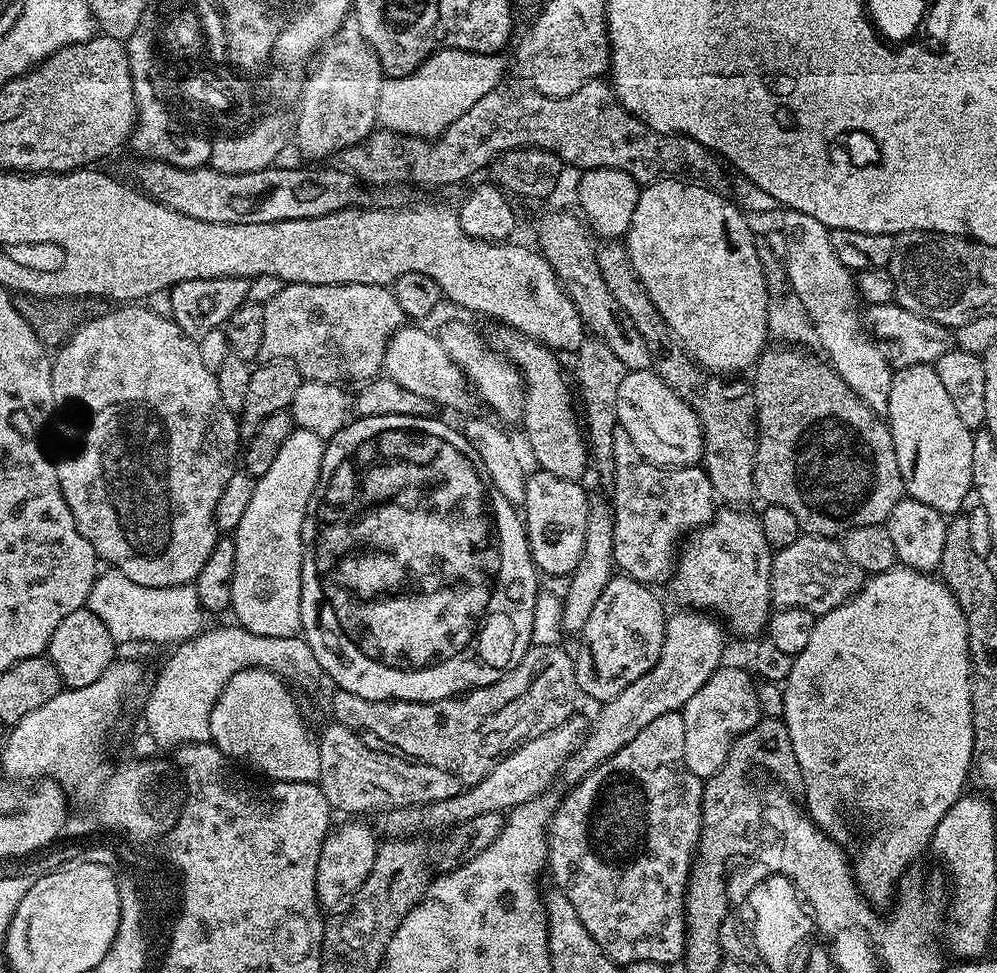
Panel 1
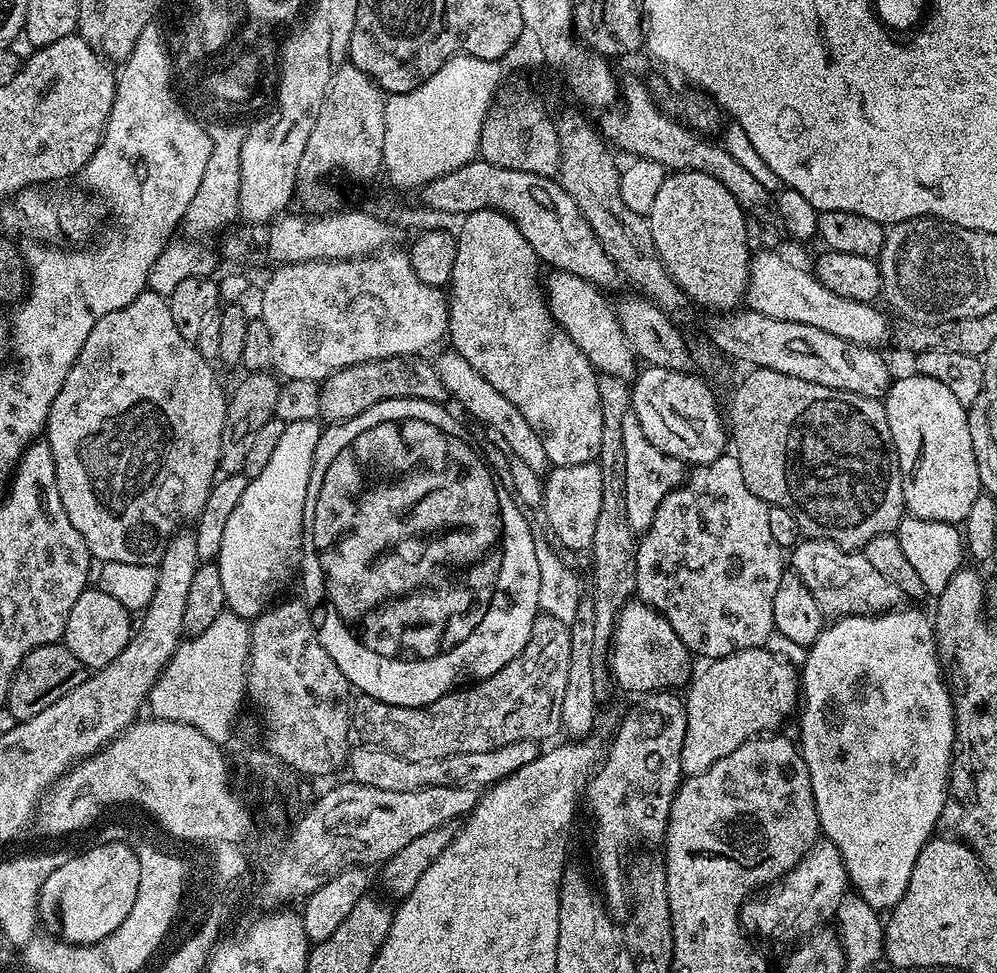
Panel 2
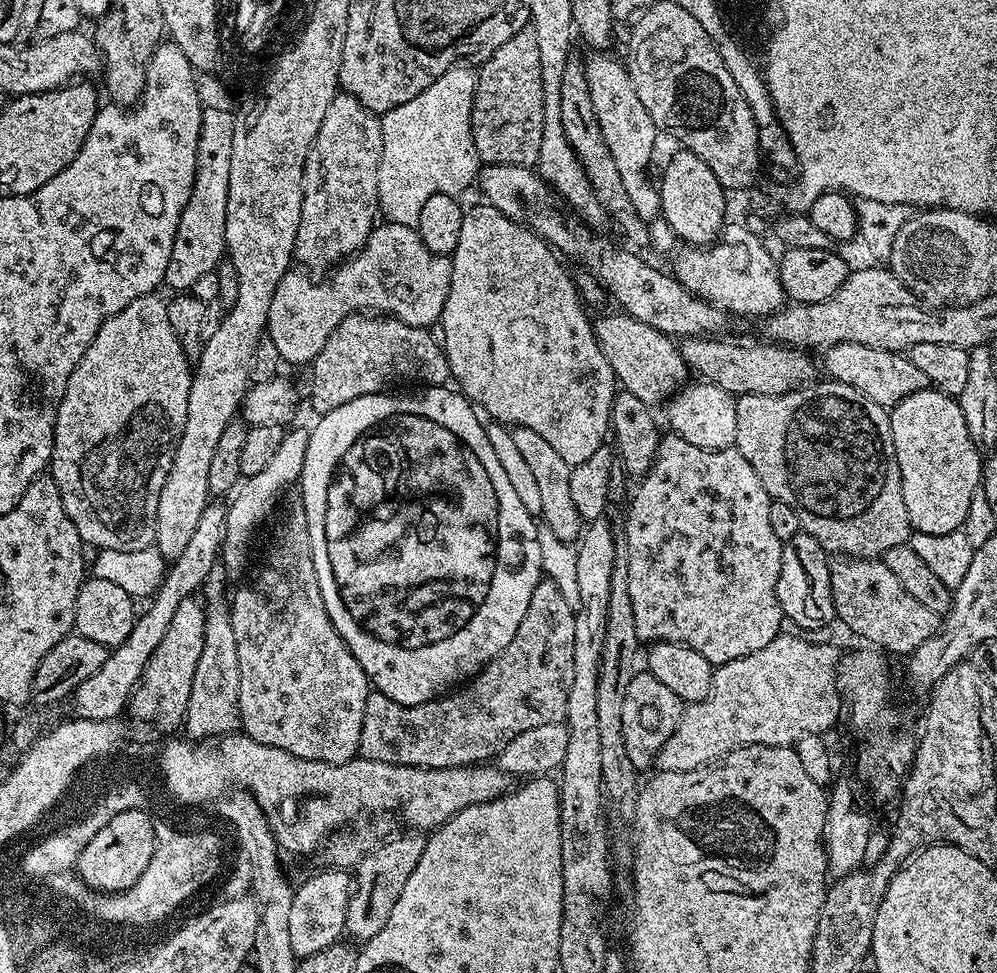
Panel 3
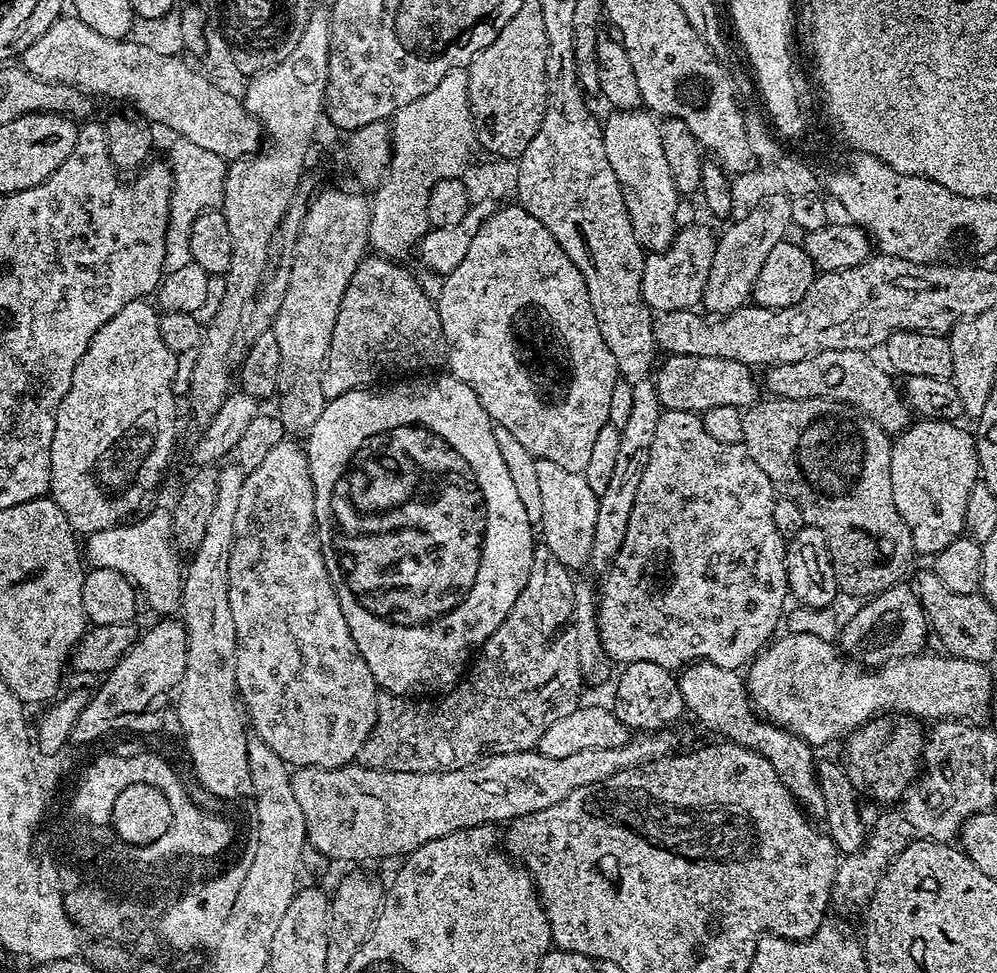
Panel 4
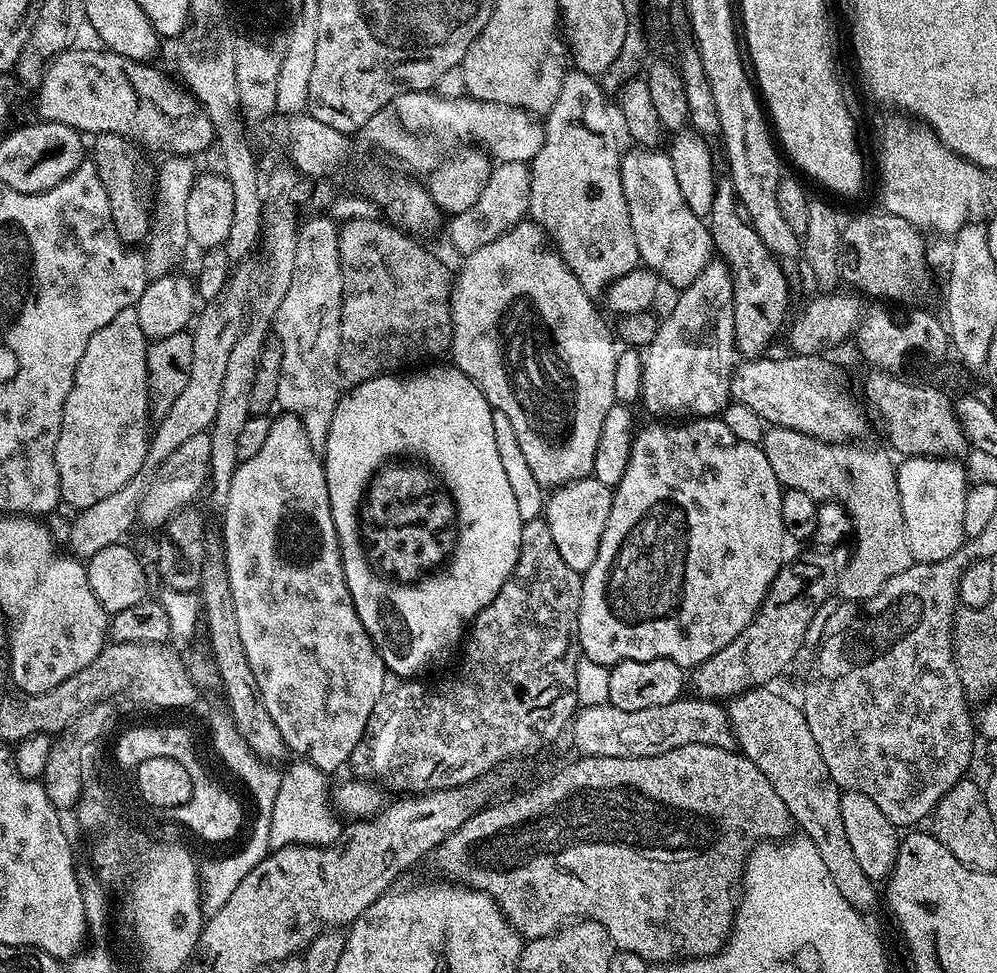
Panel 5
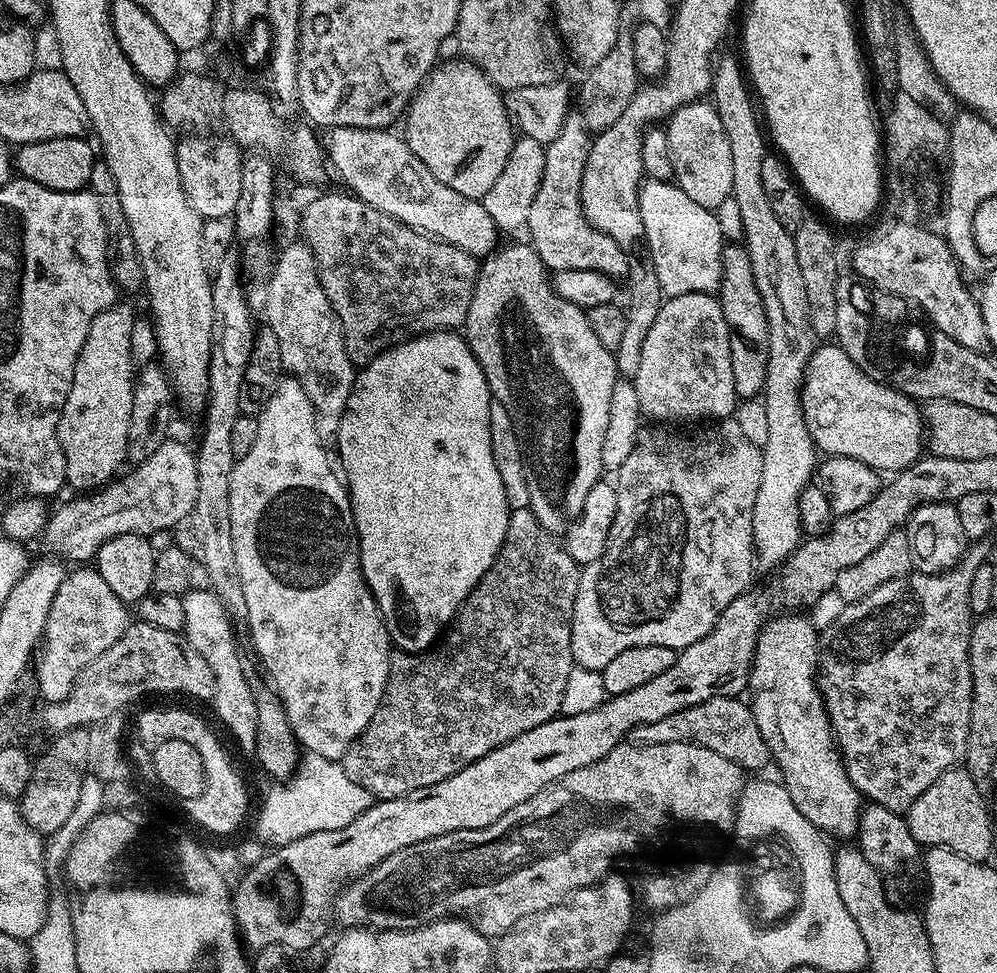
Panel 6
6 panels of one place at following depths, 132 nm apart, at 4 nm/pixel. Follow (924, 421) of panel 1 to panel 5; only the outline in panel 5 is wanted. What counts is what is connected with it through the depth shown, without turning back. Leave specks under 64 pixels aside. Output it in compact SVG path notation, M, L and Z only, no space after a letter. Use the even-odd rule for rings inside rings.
M909 456L903 463L897 467L896 481L910 554L918 564L942 562L942 558L950 558L954 550L961 548L966 539L962 521L970 479L956 458Z

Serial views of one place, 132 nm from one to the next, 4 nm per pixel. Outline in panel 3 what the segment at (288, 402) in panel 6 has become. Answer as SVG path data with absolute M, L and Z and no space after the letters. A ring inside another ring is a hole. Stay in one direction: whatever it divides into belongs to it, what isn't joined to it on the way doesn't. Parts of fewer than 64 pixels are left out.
M295 506L284 516L284 521L276 528L268 549L264 552L264 565L256 572L256 577L249 584L244 584L230 596L230 611L234 626L234 639L238 641L238 702L240 703L240 724L251 740L262 742L266 746L278 746L278 750L286 750L298 758L317 760L327 764L345 764L348 760L357 759L362 738L362 718L366 714L366 698L370 691L368 676L362 670L358 658L346 646L346 642L334 630L330 618L326 614L326 606L322 602L322 594L318 590L318 578L314 574L314 558L310 550L310 534L306 526L306 514L303 507Z

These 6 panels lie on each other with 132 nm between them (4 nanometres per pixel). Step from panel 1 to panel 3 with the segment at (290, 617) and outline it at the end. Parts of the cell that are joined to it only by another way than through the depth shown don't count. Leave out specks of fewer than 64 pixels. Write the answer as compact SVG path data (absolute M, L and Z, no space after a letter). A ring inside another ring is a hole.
M292 426L287 429L282 438L282 443L278 445L278 450L274 453L274 458L270 458L270 463L261 472L247 477L235 489L234 495L228 504L226 514L226 530L224 531L224 547L222 549L222 564L224 562L229 573L236 572L248 560L248 543L252 540L252 535L256 532L256 527L267 518L272 512L272 507L280 500L280 492L284 492L288 487L295 485L302 474L302 466L306 458L306 446L308 445L309 429L296 428Z

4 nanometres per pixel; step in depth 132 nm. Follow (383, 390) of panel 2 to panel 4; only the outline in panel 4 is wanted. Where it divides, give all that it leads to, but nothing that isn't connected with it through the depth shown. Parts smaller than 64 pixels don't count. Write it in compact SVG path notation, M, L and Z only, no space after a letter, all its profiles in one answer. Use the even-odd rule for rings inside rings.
M368 254L358 270L354 270L354 278L350 278L350 286L346 286L346 294L342 294L342 306L338 306L338 318L334 322L334 334L330 334L330 350L322 370L325 401L342 398L342 394L359 388L371 389L384 382L379 380L387 376L408 378L413 374L427 373L424 372L427 368L445 367L448 351L436 301L425 292L423 283L415 280L400 264L403 263L387 256Z

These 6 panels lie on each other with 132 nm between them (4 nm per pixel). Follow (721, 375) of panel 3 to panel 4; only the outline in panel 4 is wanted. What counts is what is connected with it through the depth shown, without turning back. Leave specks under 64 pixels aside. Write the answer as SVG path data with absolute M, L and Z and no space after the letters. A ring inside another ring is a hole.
M826 350L802 362L771 365L767 369L768 388L772 391L769 393L781 400L822 398L842 402L878 422L884 432L899 434L913 423L914 413L908 407L901 385L892 381L893 373L883 363L875 364L872 358L869 353L858 350Z

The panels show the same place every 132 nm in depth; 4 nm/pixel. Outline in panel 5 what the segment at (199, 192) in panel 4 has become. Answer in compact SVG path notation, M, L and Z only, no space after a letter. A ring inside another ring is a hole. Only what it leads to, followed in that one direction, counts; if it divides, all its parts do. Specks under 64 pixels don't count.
M168 156L156 176L156 208L154 204L154 219L152 231L146 241L144 261L149 280L157 280L169 275L172 268L184 256L184 247L189 247L190 241L186 228L186 198L198 177L198 170L193 161L186 156Z

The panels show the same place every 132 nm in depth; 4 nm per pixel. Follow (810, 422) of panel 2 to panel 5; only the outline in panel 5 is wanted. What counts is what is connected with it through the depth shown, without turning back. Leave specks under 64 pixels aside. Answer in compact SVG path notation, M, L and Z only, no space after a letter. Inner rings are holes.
M769 427L765 431L762 447L770 466L774 466L774 474L778 482L784 488L794 490L806 490L813 494L820 492L840 492L839 503L843 504L848 515L852 517L854 540L856 545L851 545L848 565L840 575L839 595L848 602L859 602L874 598L894 574L902 574L914 563L910 554L910 546L906 542L906 530L902 518L902 502L898 494L898 482L896 481L897 465L892 464L893 457L887 451L880 448L867 448L864 442L845 442L831 444L825 440L814 438L810 434L802 434L798 430L789 428Z

